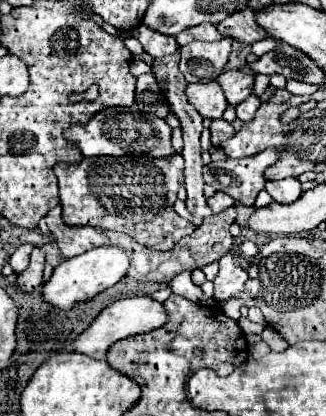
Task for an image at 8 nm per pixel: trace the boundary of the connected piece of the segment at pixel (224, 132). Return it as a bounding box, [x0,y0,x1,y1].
[210,118,236,148]

